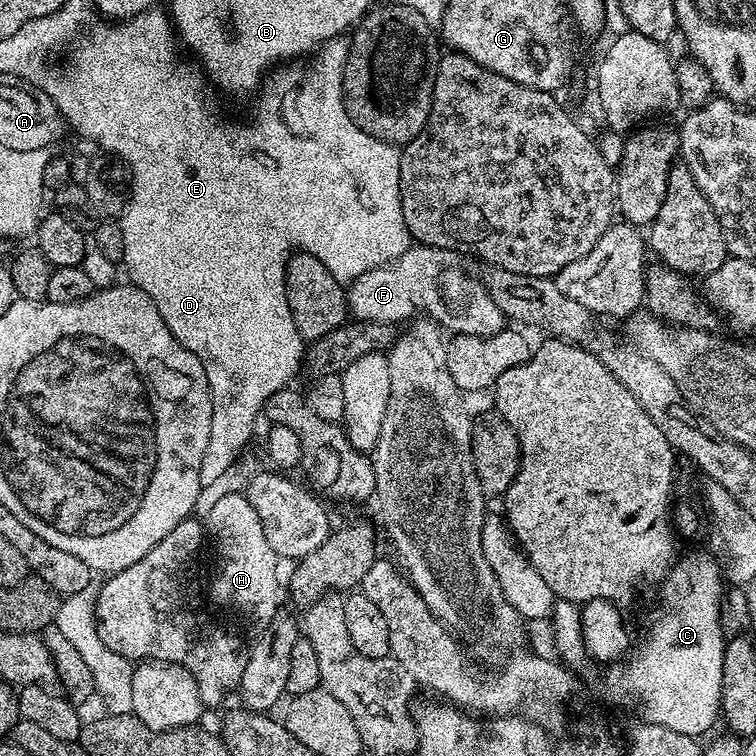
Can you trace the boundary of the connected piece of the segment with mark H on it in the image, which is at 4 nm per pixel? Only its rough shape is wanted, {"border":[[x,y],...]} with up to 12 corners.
{"border":[[228,492],[208,508],[222,607],[271,618],[278,557],[254,506]]}

